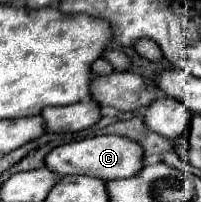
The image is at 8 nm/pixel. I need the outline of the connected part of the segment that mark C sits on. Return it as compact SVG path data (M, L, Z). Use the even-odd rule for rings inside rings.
M97 135L97 137L87 137L81 141L71 141L65 145L55 147L47 157L45 157L45 167L57 173L59 177L65 175L87 175L87 177L97 177L103 181L109 179L127 179L135 175L143 167L143 147L137 145L135 141L119 135Z

